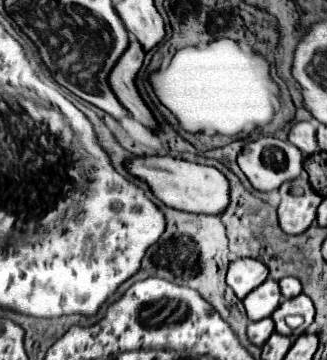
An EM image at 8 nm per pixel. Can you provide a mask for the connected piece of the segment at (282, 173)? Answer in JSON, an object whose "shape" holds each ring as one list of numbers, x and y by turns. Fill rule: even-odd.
{"shape":[[266,135,252,143,246,143,238,153,238,167,248,177,254,189,258,191,272,191,278,189,284,181,296,179,302,173,302,153,288,141,280,141,278,137]]}

